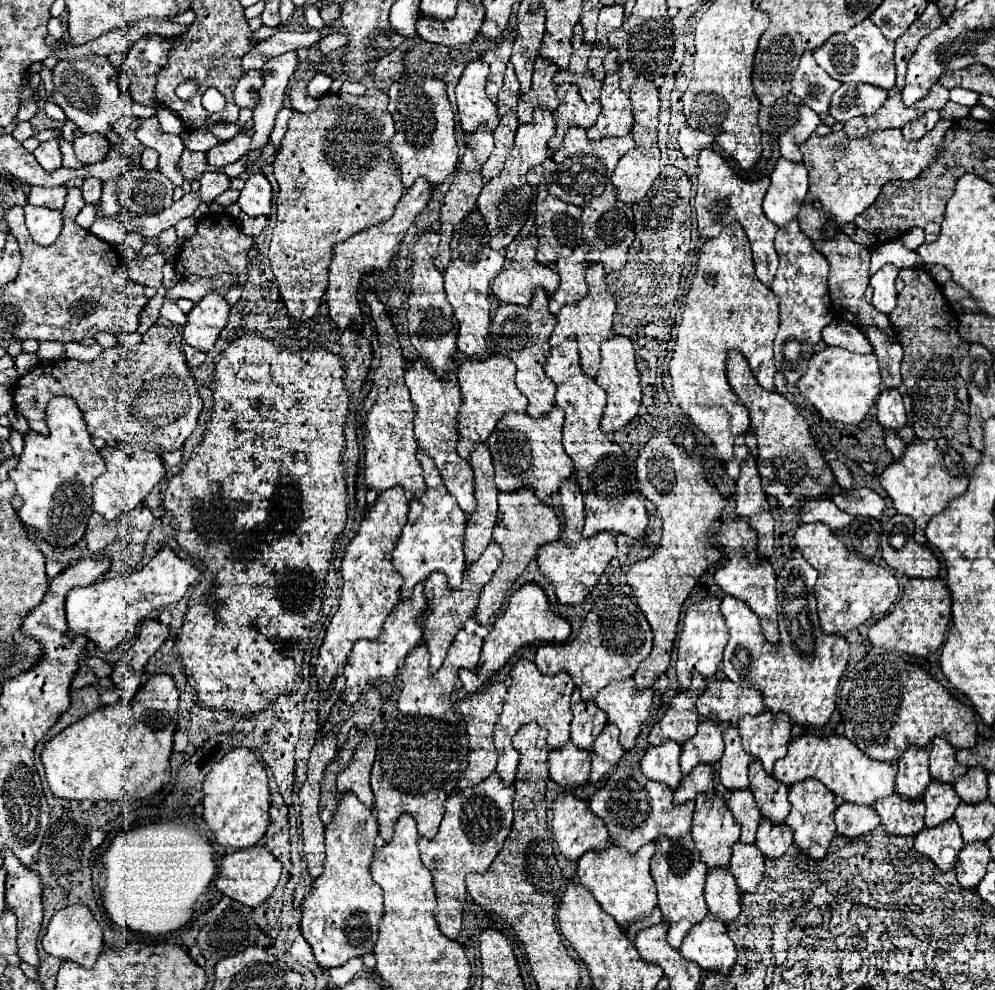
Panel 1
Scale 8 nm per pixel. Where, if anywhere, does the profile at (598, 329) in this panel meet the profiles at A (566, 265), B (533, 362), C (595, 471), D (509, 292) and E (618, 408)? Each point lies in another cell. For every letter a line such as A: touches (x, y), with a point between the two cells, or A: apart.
A: touches (582, 299)
B: touches (552, 331)
C: touches (578, 356)
D: apart
E: touches (599, 355)

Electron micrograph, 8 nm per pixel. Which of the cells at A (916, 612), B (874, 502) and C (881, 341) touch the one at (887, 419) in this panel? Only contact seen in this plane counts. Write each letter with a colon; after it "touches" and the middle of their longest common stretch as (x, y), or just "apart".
A: apart
B: apart
C: touches (889, 388)

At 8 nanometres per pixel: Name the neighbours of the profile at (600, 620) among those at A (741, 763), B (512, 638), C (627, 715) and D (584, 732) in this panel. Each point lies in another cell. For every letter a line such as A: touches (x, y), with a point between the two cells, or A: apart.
A: apart
B: touches (566, 637)
C: touches (608, 684)
D: touches (582, 697)

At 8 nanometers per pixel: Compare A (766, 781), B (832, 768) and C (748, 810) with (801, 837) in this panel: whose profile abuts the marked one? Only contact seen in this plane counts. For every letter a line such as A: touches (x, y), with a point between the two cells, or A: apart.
A: touches (790, 805)
B: touches (816, 780)
C: apart

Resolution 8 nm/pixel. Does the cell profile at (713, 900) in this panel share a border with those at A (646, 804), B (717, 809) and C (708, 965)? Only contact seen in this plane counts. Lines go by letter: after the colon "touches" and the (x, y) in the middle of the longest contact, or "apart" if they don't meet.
A: apart
B: touches (717, 868)
C: touches (718, 919)

